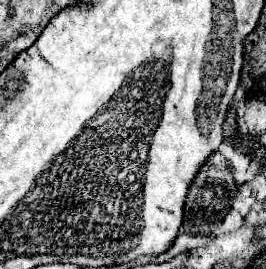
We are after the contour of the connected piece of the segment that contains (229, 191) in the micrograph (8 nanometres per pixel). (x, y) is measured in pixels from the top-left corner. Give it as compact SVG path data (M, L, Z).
M216 151L208 157L208 161L204 163L204 167L200 169L200 173L196 175L190 193L188 193L188 201L184 207L184 223L182 223L182 231L188 235L200 235L200 237L208 237L212 235L214 227L218 223L224 221L226 213L230 211L230 205L236 197L238 189L236 189L236 181L230 173L230 165L224 161L224 157Z

